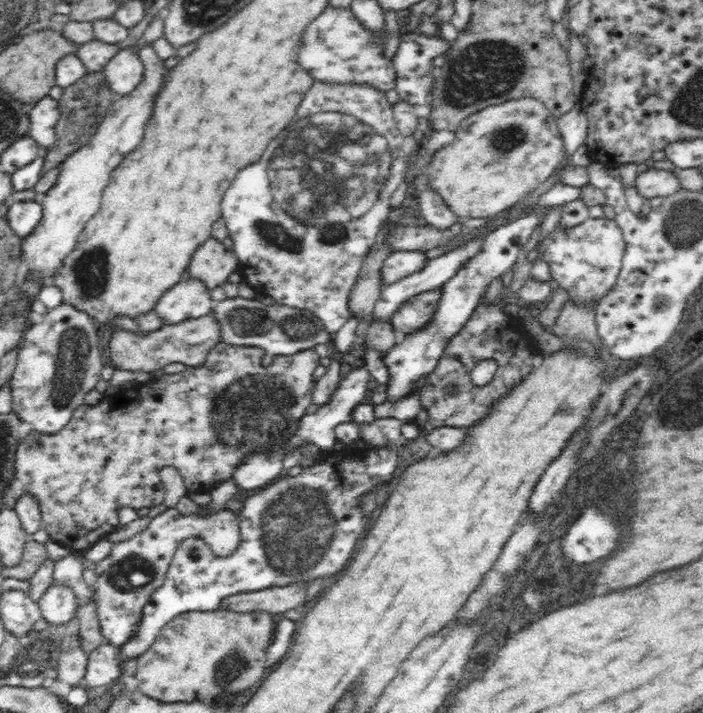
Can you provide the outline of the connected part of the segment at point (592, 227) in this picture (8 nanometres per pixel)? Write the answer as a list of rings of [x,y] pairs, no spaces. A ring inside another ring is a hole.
[[[588,218],[568,232],[556,230],[542,242],[542,254],[548,262],[551,278],[560,288],[570,292],[570,300],[576,304],[592,304],[608,295],[621,272],[626,249],[624,234],[616,221],[606,218]]]

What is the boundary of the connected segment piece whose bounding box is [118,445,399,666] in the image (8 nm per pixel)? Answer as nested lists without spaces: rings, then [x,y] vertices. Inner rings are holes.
[[[368,445],[362,450],[345,448],[338,452],[323,452],[315,464],[309,463],[298,476],[277,479],[258,492],[247,497],[242,504],[240,516],[240,540],[238,548],[229,556],[217,556],[200,538],[184,540],[174,552],[174,558],[165,573],[163,586],[156,588],[142,608],[134,636],[118,647],[118,664],[142,656],[158,638],[159,632],[178,615],[190,611],[211,611],[218,609],[220,600],[241,592],[256,592],[265,588],[304,585],[317,579],[328,579],[340,575],[347,562],[350,562],[356,542],[366,531],[366,516],[361,512],[362,497],[370,492],[377,493],[393,480],[398,467],[398,446]],[[190,550],[198,550],[200,557],[194,561]]]

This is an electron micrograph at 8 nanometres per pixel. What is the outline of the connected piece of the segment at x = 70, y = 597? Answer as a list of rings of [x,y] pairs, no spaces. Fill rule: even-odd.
[[[50,586],[37,603],[49,624],[64,624],[75,618],[82,602],[70,588]]]

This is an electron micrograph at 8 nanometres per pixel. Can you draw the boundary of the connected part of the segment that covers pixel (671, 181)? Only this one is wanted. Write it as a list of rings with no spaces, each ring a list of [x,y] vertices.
[[[648,169],[639,174],[635,179],[635,185],[643,198],[664,198],[681,189],[677,174],[672,170]]]

